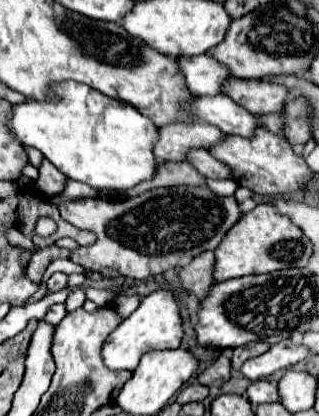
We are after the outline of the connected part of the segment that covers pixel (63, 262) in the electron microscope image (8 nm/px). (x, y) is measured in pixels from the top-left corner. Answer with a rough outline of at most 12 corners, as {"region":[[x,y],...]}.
{"region":[[53,259],[45,269],[39,291],[47,287],[47,279],[55,271],[67,275],[81,273],[91,277],[93,271],[69,261],[69,259]]}

